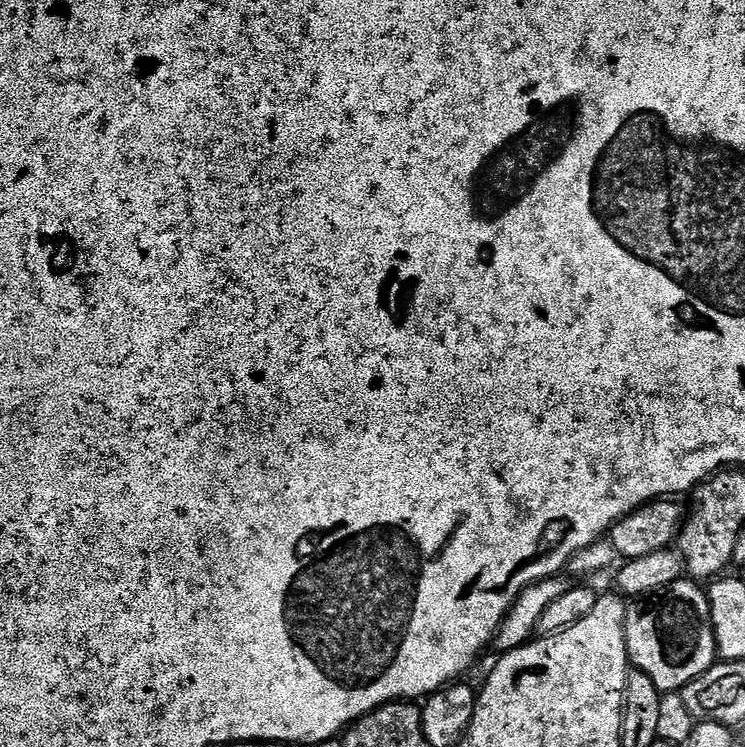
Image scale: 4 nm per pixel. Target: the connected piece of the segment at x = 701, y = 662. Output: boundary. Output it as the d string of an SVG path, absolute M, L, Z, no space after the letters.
M691 578L675 580L649 596L633 599L626 608L624 633L631 667L647 674L662 694L680 692L718 660L708 593Z

